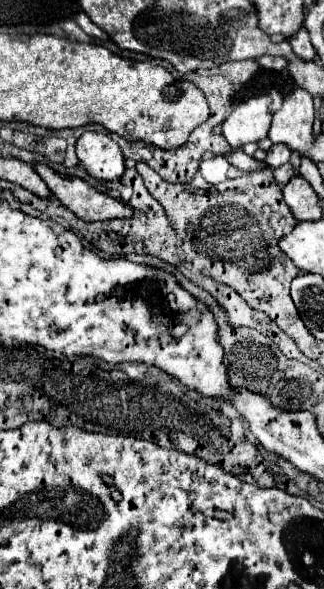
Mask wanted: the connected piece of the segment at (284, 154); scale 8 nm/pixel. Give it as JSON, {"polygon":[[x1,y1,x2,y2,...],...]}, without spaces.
{"polygon":[[273,144,269,150,267,150,267,158,265,162,269,164,269,168,279,168,283,164,289,162,289,156,291,156,291,150,287,150,285,144]]}

